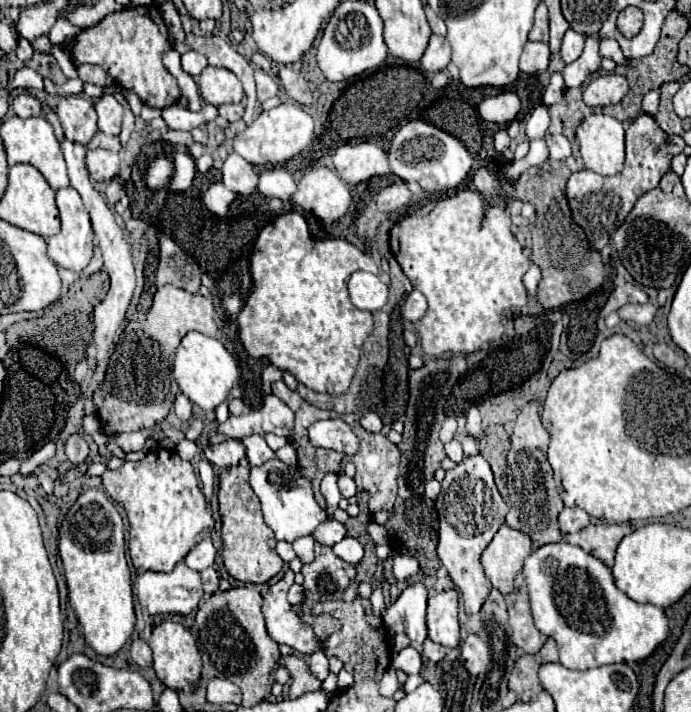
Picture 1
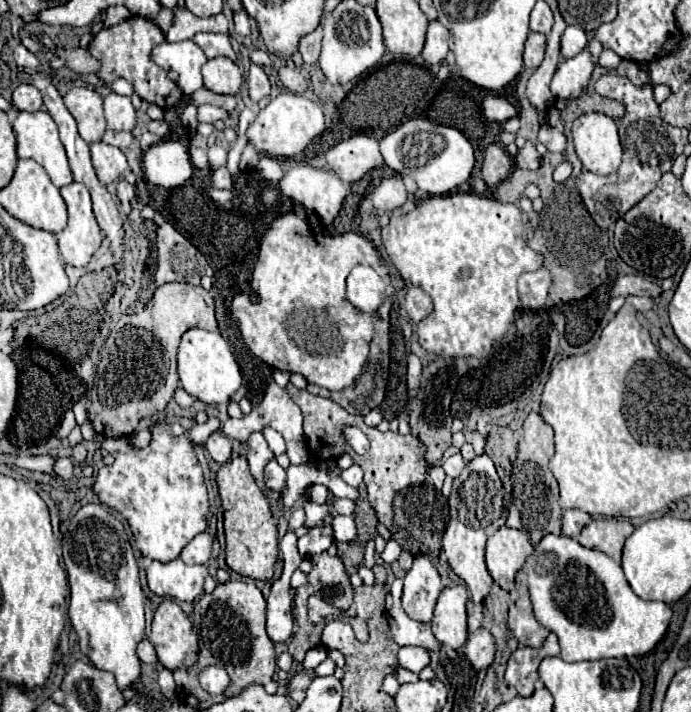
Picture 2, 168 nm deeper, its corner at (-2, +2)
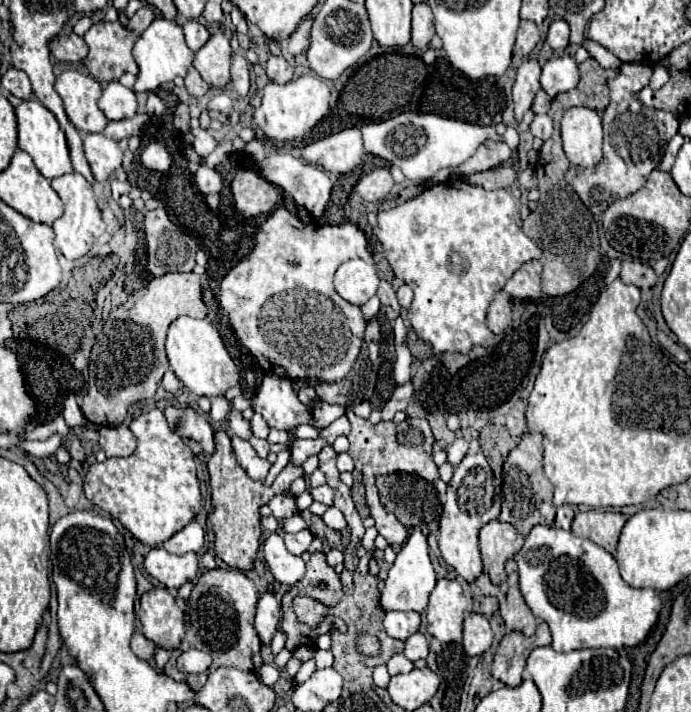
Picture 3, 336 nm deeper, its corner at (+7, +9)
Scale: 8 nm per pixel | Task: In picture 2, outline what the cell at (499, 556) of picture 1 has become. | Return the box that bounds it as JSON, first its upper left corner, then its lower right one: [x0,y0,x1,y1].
[486,526,532,590]

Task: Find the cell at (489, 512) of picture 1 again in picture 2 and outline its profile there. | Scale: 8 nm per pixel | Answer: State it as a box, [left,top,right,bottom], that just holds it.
[442,454,504,604]

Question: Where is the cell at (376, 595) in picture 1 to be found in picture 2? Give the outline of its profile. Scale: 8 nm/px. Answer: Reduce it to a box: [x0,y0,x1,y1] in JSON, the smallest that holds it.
[380,540,402,564]

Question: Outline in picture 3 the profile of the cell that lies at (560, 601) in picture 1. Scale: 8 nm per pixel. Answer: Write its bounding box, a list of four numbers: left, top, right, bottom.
[515,525,661,651]

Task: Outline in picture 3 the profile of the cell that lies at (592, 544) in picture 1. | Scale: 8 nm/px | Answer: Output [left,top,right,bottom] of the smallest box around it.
[573,511,627,553]

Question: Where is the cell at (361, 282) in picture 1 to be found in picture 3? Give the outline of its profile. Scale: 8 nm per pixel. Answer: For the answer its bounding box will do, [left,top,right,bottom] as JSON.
[335,259,377,305]

